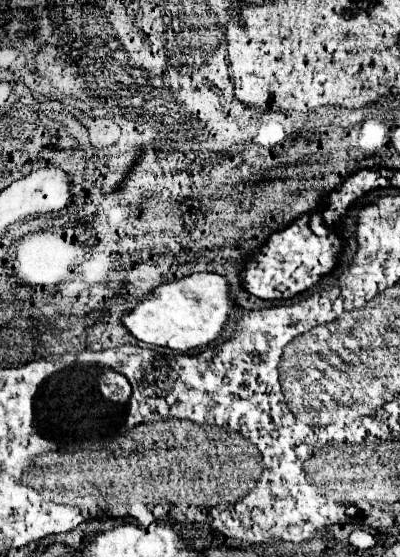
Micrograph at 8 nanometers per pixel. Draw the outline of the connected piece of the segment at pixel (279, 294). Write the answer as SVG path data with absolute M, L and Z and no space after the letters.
M306 215L296 219L296 223L288 225L280 233L274 233L268 243L254 253L254 257L246 263L246 271L242 271L242 283L246 291L262 299L292 299L336 269L338 257L344 251L344 237L336 233L318 237L310 229L308 219L310 217Z

